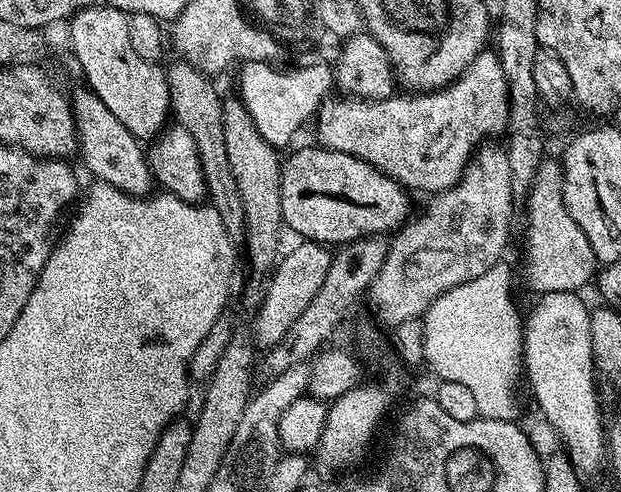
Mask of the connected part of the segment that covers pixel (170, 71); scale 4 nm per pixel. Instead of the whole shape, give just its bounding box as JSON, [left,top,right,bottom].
[167,60,246,244]

